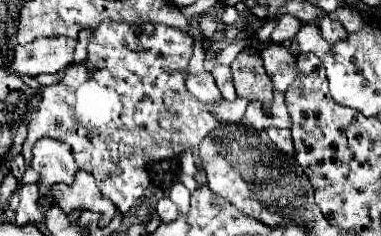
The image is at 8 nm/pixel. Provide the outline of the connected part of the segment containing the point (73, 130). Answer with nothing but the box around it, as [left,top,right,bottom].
[22,20,250,214]

